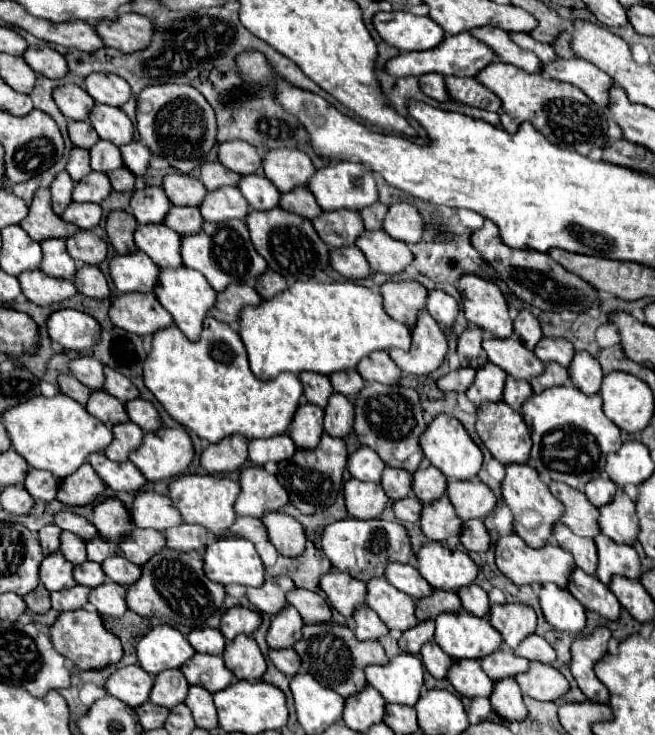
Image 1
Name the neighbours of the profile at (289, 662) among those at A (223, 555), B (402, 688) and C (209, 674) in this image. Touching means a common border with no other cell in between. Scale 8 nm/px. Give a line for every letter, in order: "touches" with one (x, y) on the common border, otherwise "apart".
A: apart
B: apart
C: apart

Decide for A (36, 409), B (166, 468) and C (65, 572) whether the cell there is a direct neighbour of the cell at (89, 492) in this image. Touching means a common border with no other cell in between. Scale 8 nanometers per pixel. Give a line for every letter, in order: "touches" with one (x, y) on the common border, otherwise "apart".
A: touches (73, 472)
B: apart
C: apart

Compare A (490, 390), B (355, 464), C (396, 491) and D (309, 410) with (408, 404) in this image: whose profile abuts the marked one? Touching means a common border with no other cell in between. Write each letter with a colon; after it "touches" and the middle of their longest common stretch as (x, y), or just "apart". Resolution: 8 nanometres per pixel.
A: apart
B: touches (376, 453)
C: touches (400, 468)
D: apart

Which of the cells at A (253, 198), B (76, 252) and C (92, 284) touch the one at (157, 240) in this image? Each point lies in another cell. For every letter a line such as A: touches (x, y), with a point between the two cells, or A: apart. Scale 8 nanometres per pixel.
A: apart
B: apart
C: apart

